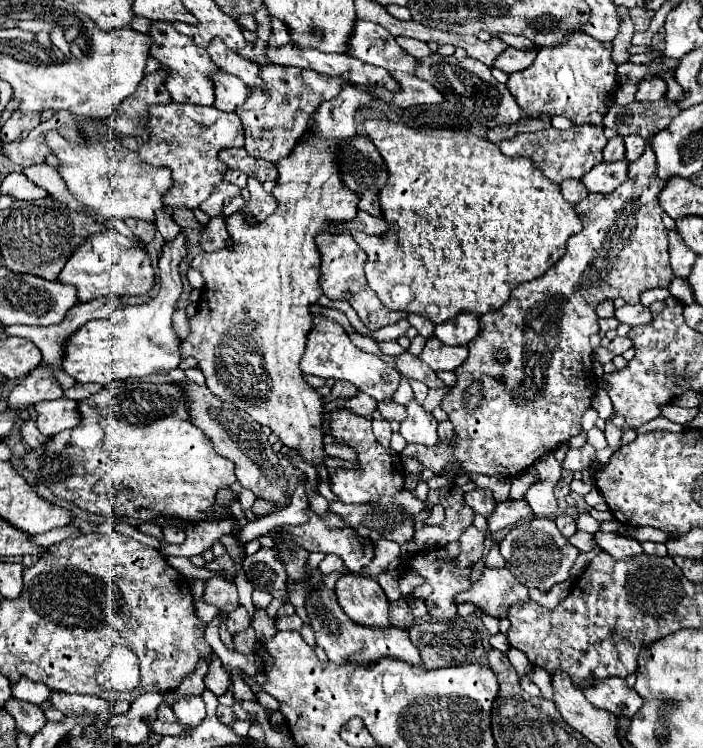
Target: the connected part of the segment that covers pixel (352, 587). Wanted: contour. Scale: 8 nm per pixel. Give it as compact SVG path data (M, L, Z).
M342 575L336 581L336 599L344 613L368 627L388 627L388 599L376 579L362 575Z

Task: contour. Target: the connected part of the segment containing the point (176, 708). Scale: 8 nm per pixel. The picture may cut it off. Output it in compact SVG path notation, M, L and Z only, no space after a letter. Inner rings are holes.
M184 697L176 703L172 703L172 711L174 711L176 719L182 721L184 725L196 727L204 719L204 701L202 701L202 697Z

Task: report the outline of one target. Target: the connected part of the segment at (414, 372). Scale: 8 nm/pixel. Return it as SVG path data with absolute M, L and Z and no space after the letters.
M402 353L402 355L396 355L396 367L398 371L402 371L406 377L410 379L418 379L422 381L426 387L430 389L436 389L436 387L444 387L444 383L436 377L436 373L426 367L418 357L414 357L412 353Z

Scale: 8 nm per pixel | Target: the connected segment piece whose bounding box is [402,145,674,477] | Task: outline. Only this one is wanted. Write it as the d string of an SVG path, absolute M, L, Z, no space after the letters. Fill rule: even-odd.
M650 145L646 147L642 159L632 161L630 163L630 181L622 183L622 187L618 187L618 191L610 193L610 195L598 195L598 193L588 193L580 203L574 205L580 221L582 221L582 231L576 233L566 247L566 253L562 259L558 259L558 263L554 263L554 267L550 267L546 271L546 275L522 283L518 285L512 293L510 299L504 307L500 307L498 311L490 311L486 315L480 317L480 333L478 337L474 337L468 347L470 347L470 355L468 359L454 371L456 373L456 385L450 389L450 393L442 399L442 409L448 413L448 419L454 425L454 439L452 441L438 441L434 447L422 447L416 443L408 443L406 449L402 451L404 457L408 459L416 459L420 461L422 467L434 471L436 475L440 475L448 465L458 463L464 471L468 473L484 473L484 475L502 475L502 477L514 477L524 473L528 467L534 465L536 459L540 459L544 453L552 453L556 451L564 441L568 441L570 437L580 433L580 419L584 415L584 411L590 407L590 399L592 399L592 389L596 391L596 385L592 387L592 379L594 379L594 371L592 371L592 347L590 347L590 335L598 333L598 325L596 325L596 305L600 301L608 299L616 299L622 297L626 303L638 303L640 301L640 293L646 289L654 289L654 287L668 287L668 283L672 281L672 271L670 271L670 255L668 255L668 243L666 243L666 233L664 233L664 223L662 223L662 207L658 203L658 195L662 191L666 183L662 179L658 179L656 175L656 163L654 163L654 153L650 151Z

